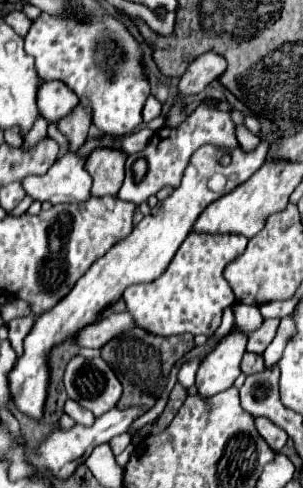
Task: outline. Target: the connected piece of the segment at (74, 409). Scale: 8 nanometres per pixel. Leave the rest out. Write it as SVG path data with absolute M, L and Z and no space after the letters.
M68 399L66 403L64 403L64 413L68 413L76 423L80 423L80 425L90 425L90 423L94 423L94 415L88 411L88 409L84 409L84 407L80 407L76 401L72 401L72 399Z

